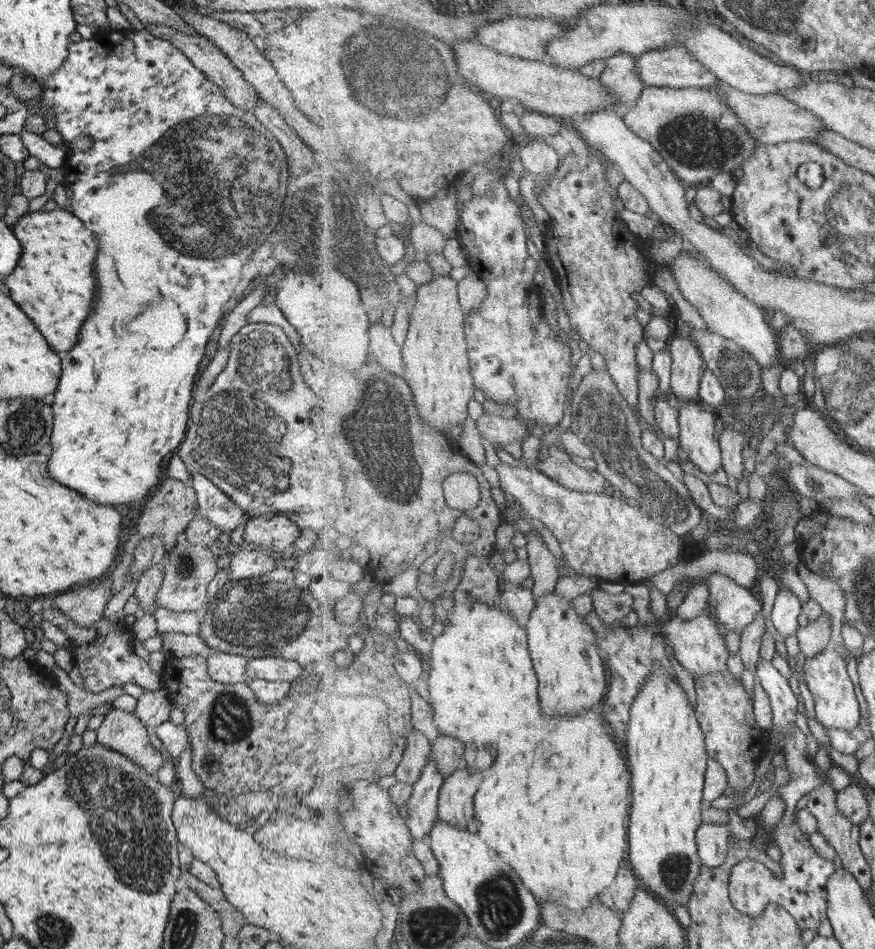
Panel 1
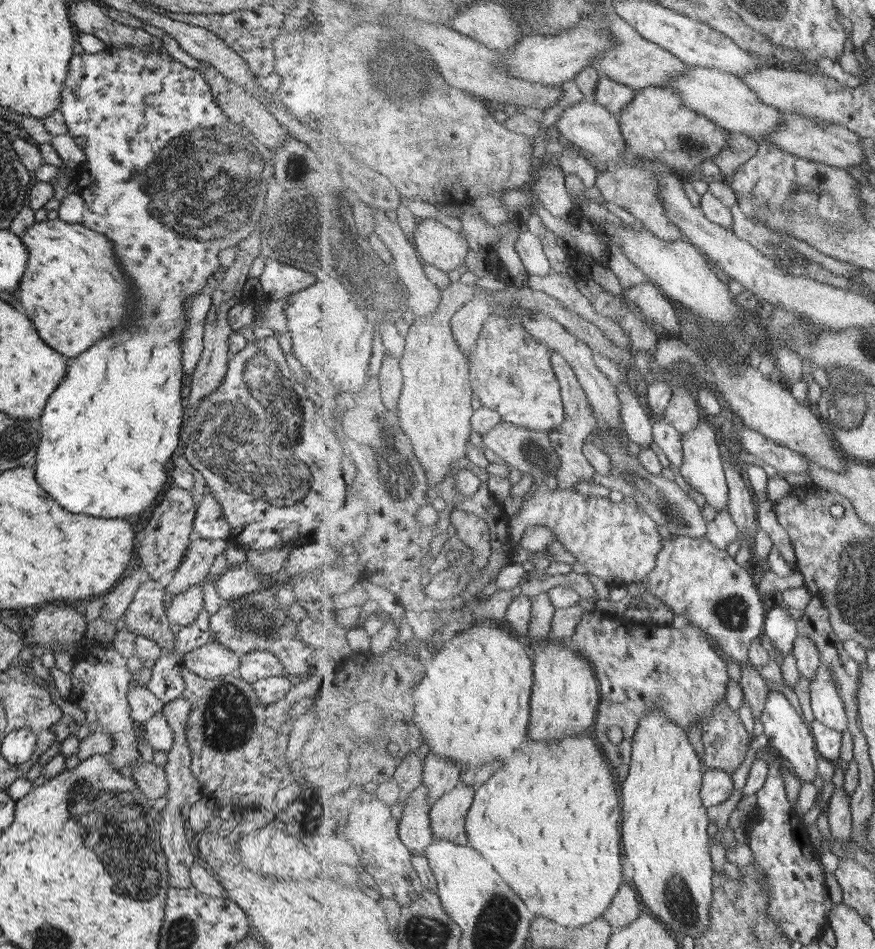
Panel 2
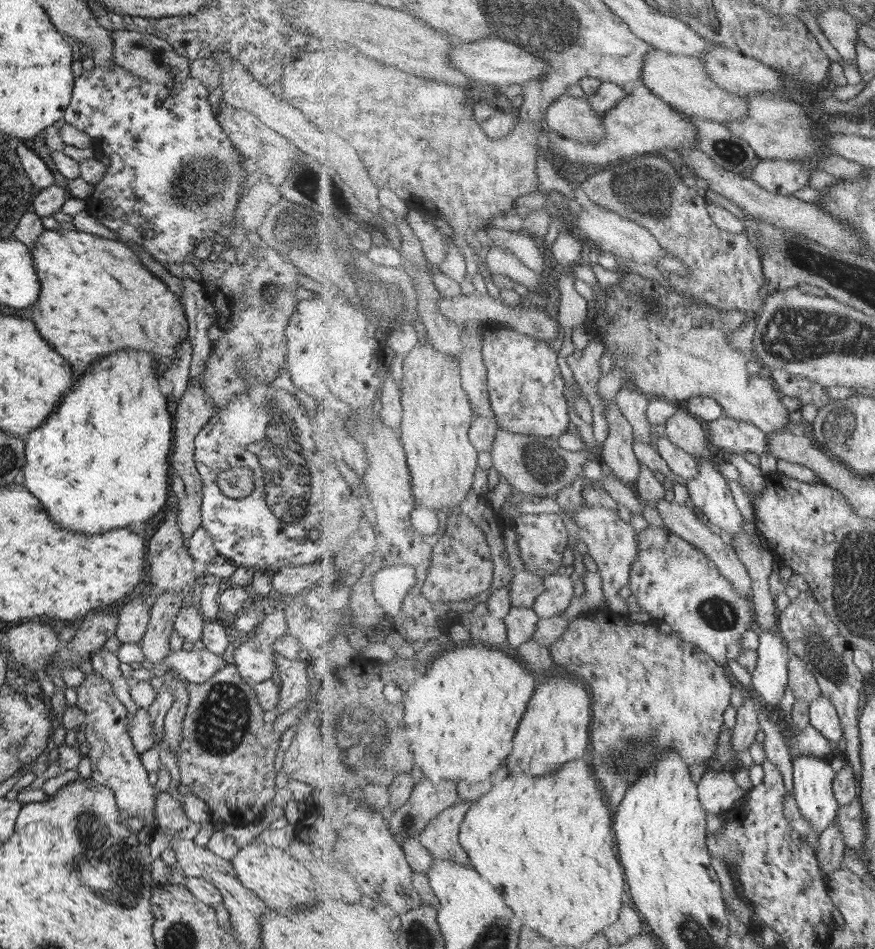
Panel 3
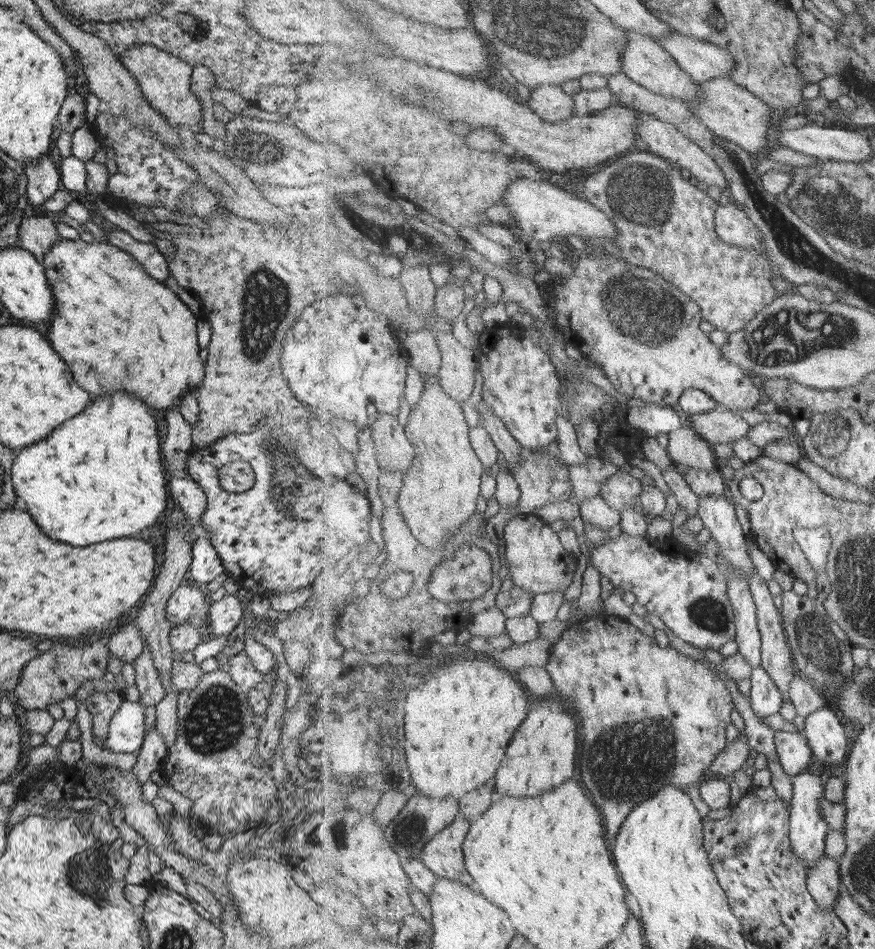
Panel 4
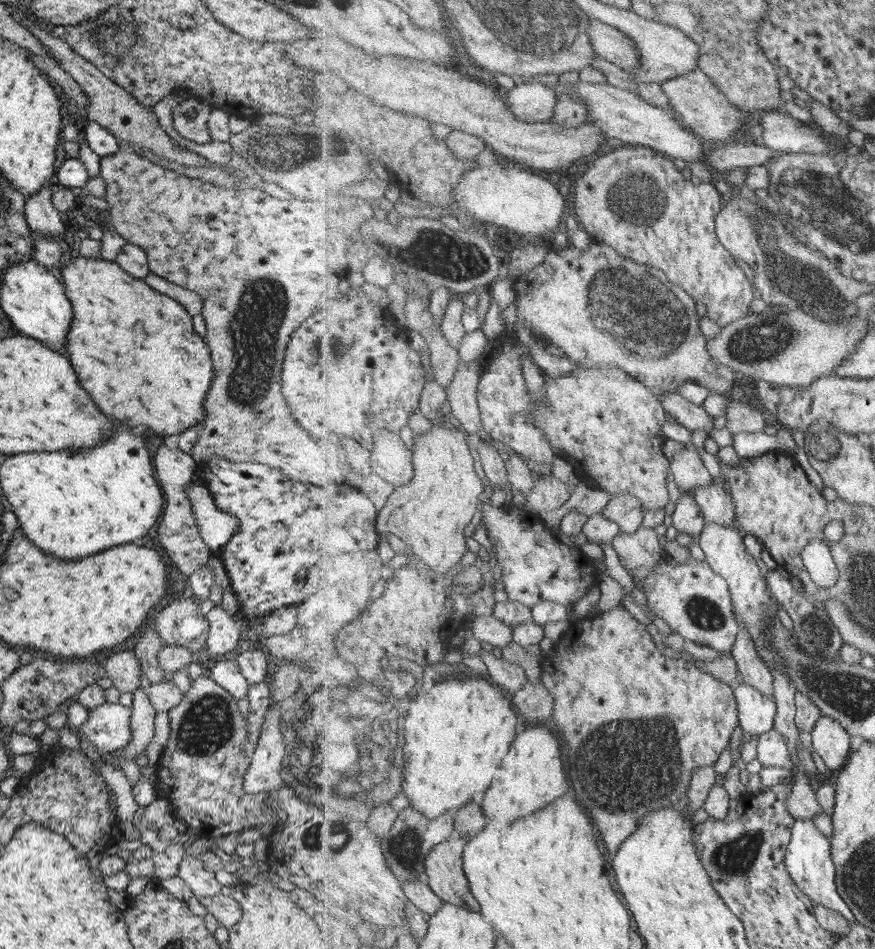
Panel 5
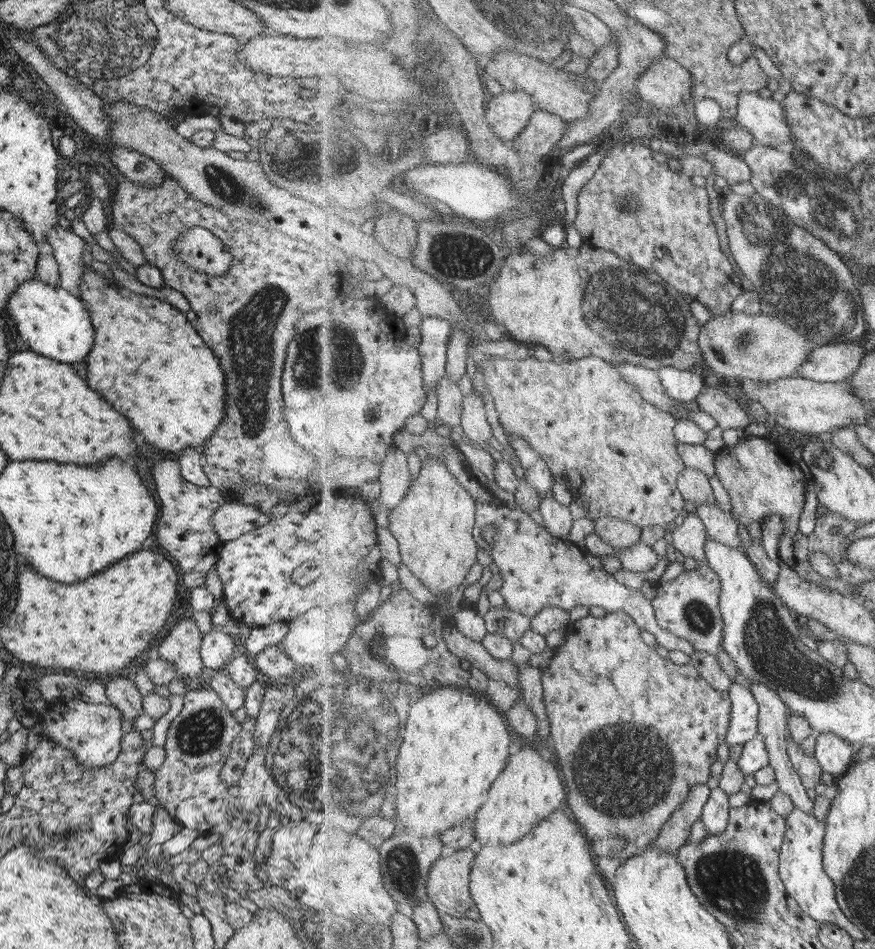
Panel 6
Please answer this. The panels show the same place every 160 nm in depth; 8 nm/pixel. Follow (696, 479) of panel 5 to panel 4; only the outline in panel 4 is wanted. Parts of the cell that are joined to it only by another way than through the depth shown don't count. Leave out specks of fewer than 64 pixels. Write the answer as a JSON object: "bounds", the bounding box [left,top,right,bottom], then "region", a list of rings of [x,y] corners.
{"bounds":[669,421,716,471],"region":[[[686,421],[679,430],[671,433],[669,450],[671,461],[682,471],[686,468],[713,471],[716,469],[716,456],[712,443],[703,440]]]}

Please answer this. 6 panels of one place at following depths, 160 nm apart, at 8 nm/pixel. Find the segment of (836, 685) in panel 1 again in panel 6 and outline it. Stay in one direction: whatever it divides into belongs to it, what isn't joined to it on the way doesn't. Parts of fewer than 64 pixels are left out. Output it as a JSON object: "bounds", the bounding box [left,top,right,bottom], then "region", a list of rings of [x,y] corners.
{"bounds":[815,732,857,776],"region":[[[834,732],[817,734],[815,757],[822,769],[833,776],[843,776],[855,762],[857,747]]]}

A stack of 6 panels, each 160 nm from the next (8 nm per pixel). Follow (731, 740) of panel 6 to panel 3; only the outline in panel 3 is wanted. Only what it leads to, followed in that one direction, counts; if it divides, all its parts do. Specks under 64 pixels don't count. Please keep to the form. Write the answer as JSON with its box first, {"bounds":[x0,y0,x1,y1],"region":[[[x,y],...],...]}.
{"bounds":[751,630,792,711],"region":[[[775,630],[772,633],[758,632],[759,653],[758,667],[751,674],[751,687],[762,700],[764,707],[769,711],[777,710],[777,704],[781,702],[788,686],[788,666],[792,655],[788,640],[784,635]]]}

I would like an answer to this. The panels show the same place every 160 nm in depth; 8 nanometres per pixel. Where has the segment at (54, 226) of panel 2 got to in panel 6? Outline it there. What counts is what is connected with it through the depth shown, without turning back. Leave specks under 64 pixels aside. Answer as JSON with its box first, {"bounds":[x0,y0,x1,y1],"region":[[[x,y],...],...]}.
{"bounds":[78,268,225,454],"region":[[[86,268],[81,275],[78,284],[78,298],[84,303],[86,311],[89,313],[90,324],[93,326],[93,346],[85,355],[84,364],[82,366],[82,375],[87,380],[87,386],[95,392],[99,392],[113,410],[117,410],[123,418],[129,420],[129,424],[139,432],[151,446],[159,450],[167,450],[172,454],[181,454],[185,448],[191,448],[195,452],[211,438],[213,431],[217,430],[217,426],[225,414],[225,405],[223,404],[223,374],[221,374],[220,364],[217,357],[211,352],[211,349],[203,342],[203,339],[197,334],[193,323],[187,322],[185,314],[172,307],[167,302],[147,295],[140,295],[121,287],[113,279],[111,280],[103,273]]]}

